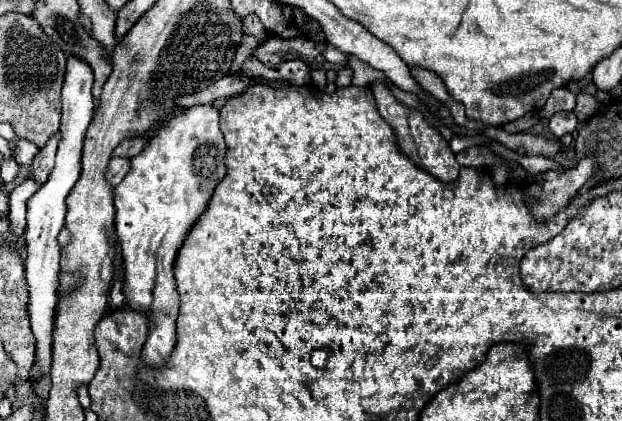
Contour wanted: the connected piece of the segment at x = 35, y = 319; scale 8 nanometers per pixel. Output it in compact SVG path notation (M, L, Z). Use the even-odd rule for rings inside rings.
M67 57L67 73L65 73L65 83L63 83L63 113L61 113L61 139L59 139L59 149L57 149L57 159L55 167L43 183L43 187L27 201L27 229L25 229L25 241L27 241L27 259L25 259L25 277L29 285L29 317L31 317L31 329L37 341L37 351L35 351L35 365L33 373L49 373L51 367L51 331L53 331L53 321L55 321L55 305L57 305L57 279L59 279L59 245L57 245L57 235L65 223L65 199L71 193L73 185L79 181L81 175L81 147L85 141L87 127L91 125L93 117L93 75L91 67L83 63L81 59Z

